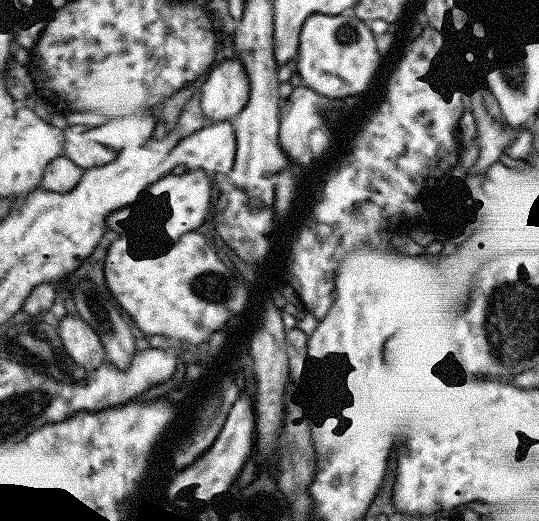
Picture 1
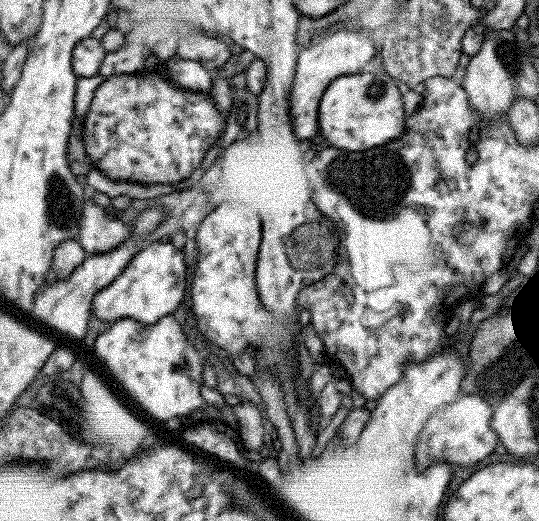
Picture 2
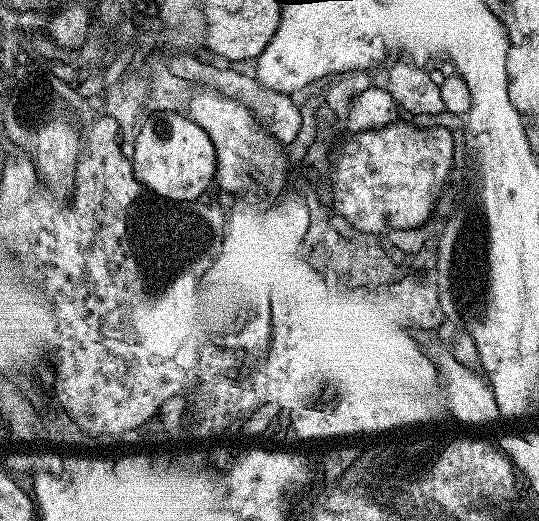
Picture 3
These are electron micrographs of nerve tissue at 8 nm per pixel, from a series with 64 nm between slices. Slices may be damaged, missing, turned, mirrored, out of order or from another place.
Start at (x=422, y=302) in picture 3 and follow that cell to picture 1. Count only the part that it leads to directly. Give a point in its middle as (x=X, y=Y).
(x=85, y=149)

